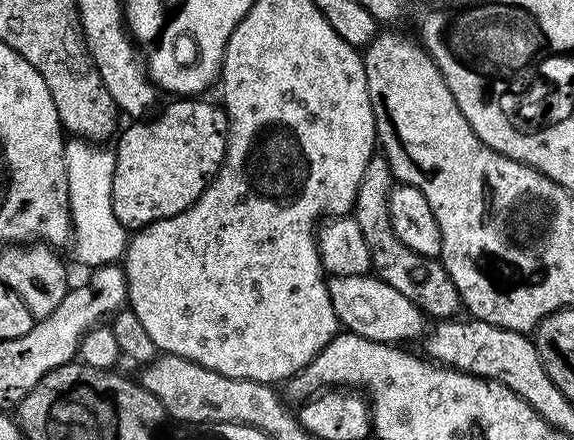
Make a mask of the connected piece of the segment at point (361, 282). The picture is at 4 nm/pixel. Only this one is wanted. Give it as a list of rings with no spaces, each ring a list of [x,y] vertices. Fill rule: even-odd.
[[[373,274],[332,277],[328,281],[328,290],[334,314],[338,316],[340,325],[352,334],[365,336],[374,342],[403,344],[403,341],[426,331],[424,311]]]

